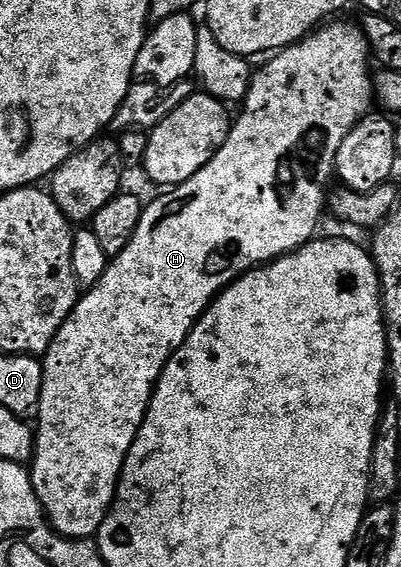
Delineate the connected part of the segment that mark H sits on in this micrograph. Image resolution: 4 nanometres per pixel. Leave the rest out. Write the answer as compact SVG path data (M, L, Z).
M331 21L321 28L315 29L313 33L297 42L295 46L287 46L286 49L277 51L269 59L270 63L262 71L255 73L250 80L250 87L246 93L246 101L241 103L242 115L233 119L228 140L184 184L167 189L154 203L147 205L142 212L142 219L124 252L112 259L110 266L100 276L96 285L89 287L79 297L74 311L68 316L68 320L56 332L48 352L44 355L42 362L42 395L36 415L36 429L34 432L34 457L29 463L30 483L40 500L46 517L50 519L56 533L63 538L75 540L90 540L98 533L98 529L104 524L108 516L110 506L114 502L114 494L118 490L118 481L122 475L122 465L140 432L140 424L148 412L150 398L154 395L154 386L158 378L164 372L168 360L184 344L186 337L192 332L192 328L200 320L211 302L222 293L226 287L232 285L240 276L244 276L249 270L256 270L267 262L275 262L277 258L283 258L285 254L293 254L306 242L311 241L319 233L318 221L322 218L322 210L328 206L328 187L331 185L334 173L334 157L340 152L340 144L352 128L371 113L376 102L376 82L370 78L370 62L372 55L370 45L367 44L365 36L357 25L349 26L346 22Z

